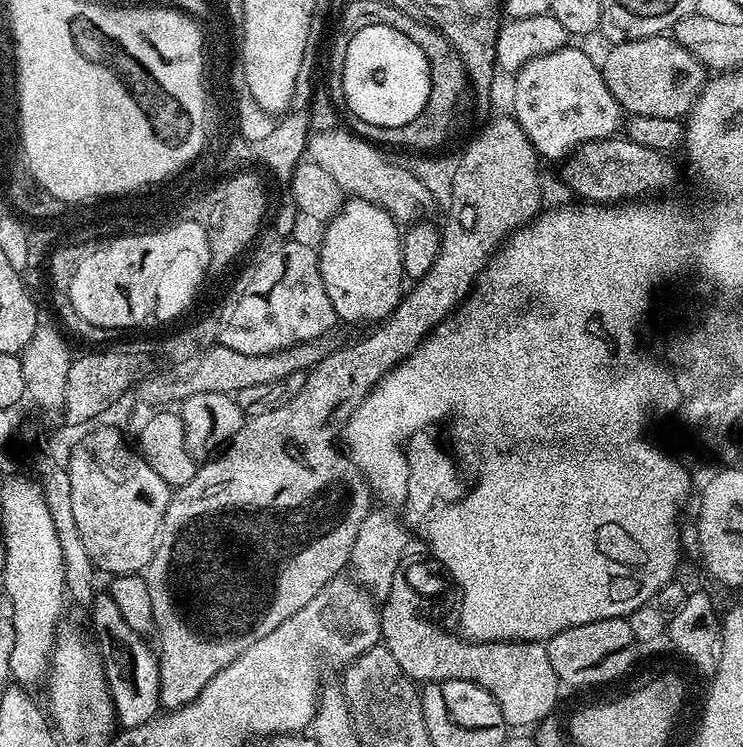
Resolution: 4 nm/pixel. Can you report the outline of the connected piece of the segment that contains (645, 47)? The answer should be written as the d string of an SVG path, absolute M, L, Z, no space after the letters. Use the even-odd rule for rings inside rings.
M664 34L613 45L601 72L607 89L625 113L670 119L681 119L691 111L708 78L705 66Z

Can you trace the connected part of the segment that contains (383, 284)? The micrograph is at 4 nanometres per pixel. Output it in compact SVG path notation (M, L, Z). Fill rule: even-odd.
M349 199L340 212L329 220L324 232L324 241L318 244L320 273L326 286L326 294L330 298L330 306L334 306L337 317L348 324L364 324L367 320L379 322L385 320L400 304L402 293L406 288L406 277L402 266L402 228L394 217L377 204L365 200Z

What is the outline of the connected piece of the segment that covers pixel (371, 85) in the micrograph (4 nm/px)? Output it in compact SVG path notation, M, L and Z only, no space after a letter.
M368 26L350 41L344 73L344 104L351 115L380 127L400 127L414 122L427 105L430 70L419 44L390 26Z

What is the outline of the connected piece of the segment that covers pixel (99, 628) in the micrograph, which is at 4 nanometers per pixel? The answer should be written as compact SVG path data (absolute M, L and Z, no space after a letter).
M100 594L95 597L90 605L92 624L96 627L96 636L104 640L108 636L108 653L103 653L104 674L108 678L108 689L114 702L116 722L121 729L142 726L142 722L152 719L161 711L160 706L160 661L157 653L148 649L148 644L141 633L135 632L126 624L122 614L118 614L118 606L110 603L107 595Z

